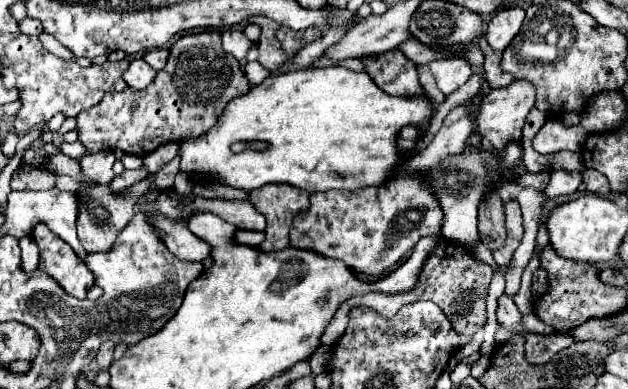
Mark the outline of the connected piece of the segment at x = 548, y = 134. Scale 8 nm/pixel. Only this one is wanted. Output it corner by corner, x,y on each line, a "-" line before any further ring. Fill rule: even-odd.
547,120
539,134
533,138
533,148
539,154
555,154
559,150
575,150
579,152
587,138
587,130
583,126
565,128
561,120

